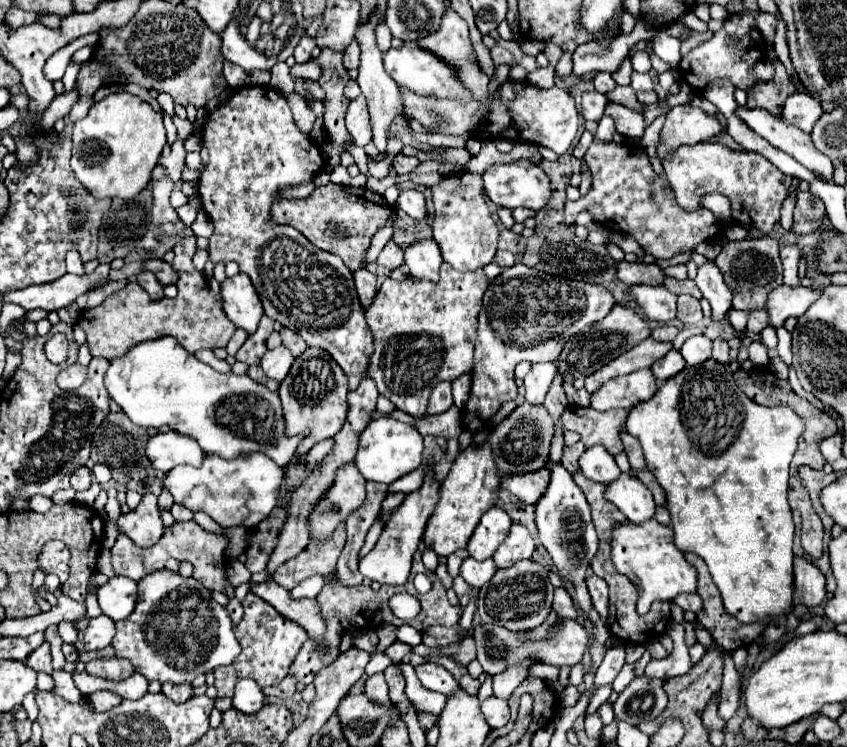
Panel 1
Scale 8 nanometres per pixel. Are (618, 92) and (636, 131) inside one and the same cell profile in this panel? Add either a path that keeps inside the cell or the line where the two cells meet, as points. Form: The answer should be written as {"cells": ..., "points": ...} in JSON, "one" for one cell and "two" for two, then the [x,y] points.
{"cells":"two","points":[[609,102],[613,101],[614,103],[619,103],[621,106],[627,107],[632,111],[643,113]]}

